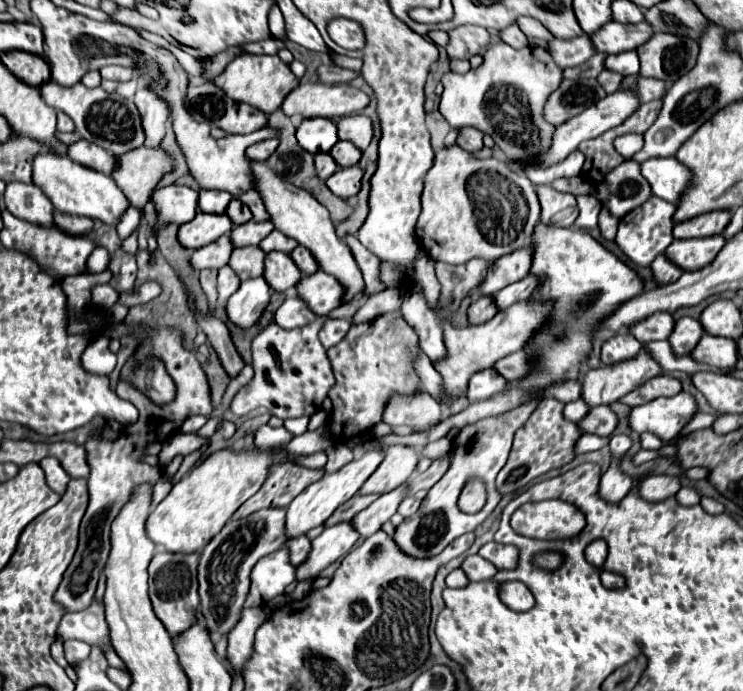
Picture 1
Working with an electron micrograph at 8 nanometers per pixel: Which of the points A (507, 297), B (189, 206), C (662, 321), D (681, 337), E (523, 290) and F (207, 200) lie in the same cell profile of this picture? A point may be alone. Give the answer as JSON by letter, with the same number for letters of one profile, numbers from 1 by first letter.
{"A":1,"B":2,"C":3,"D":4,"E":1,"F":5}

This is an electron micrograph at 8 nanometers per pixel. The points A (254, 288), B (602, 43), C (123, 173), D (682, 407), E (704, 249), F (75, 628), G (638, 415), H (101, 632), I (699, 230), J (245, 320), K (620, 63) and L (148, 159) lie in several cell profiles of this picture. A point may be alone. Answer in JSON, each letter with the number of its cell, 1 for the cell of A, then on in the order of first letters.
{"A":1,"B":2,"C":3,"D":4,"E":5,"F":6,"G":4,"H":6,"I":7,"J":1,"K":8,"L":3}

